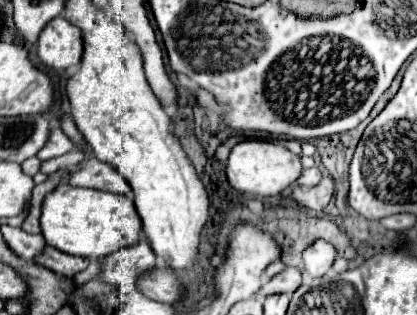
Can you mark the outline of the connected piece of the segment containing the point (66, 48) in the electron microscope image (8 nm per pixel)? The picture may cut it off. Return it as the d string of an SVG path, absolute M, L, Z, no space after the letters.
M56 16L46 24L38 36L38 56L40 60L54 68L64 70L82 60L84 38L82 30L70 24L64 16Z

